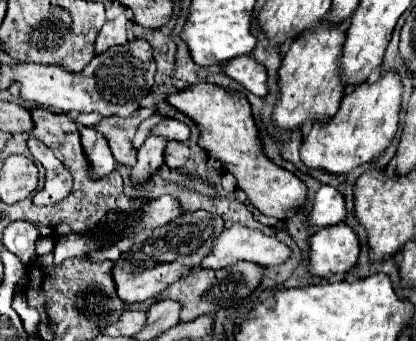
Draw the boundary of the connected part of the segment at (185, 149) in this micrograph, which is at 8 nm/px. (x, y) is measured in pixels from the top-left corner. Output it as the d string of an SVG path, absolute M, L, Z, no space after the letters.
M171 140L167 144L167 152L165 152L165 164L169 168L183 168L183 164L189 160L189 146L177 140Z

